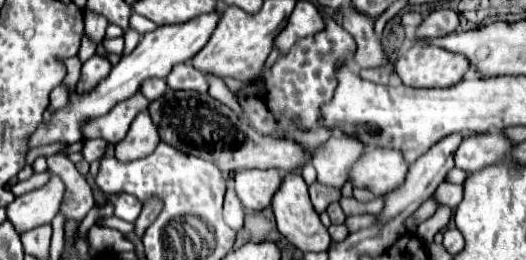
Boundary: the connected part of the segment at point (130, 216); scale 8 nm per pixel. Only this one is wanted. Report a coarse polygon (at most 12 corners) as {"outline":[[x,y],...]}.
{"outline":[[113,193],[107,201],[115,217],[131,221],[141,201],[127,193]]}

